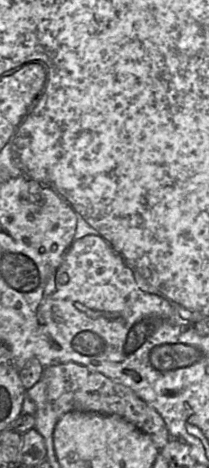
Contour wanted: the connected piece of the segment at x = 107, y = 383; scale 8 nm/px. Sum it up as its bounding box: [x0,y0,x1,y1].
[41,362,171,450]

